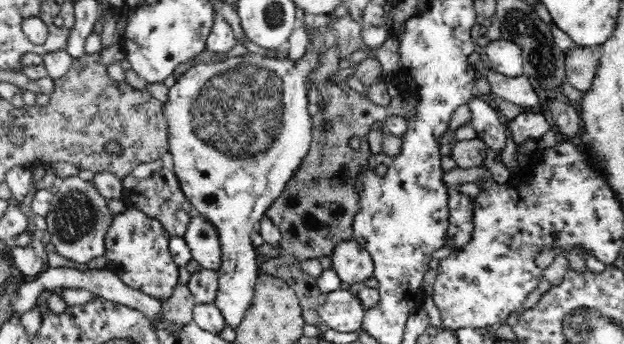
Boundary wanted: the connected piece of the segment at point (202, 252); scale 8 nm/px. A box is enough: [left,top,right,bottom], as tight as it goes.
[182,210,221,270]

